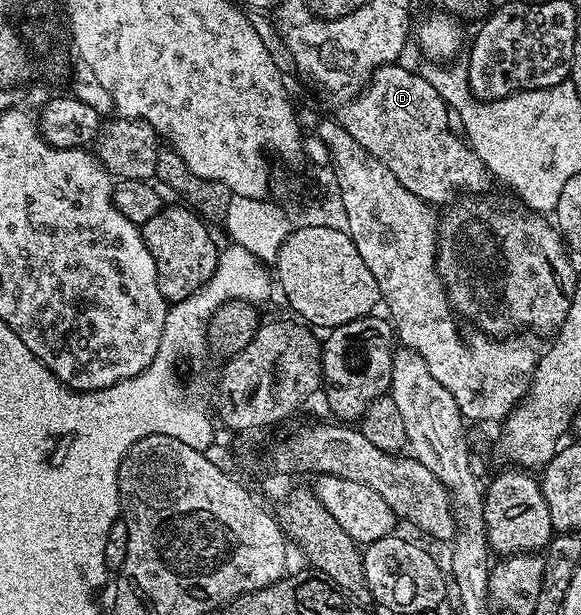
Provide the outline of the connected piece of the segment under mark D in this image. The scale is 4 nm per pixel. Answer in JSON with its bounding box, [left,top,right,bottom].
[339,64,489,206]

